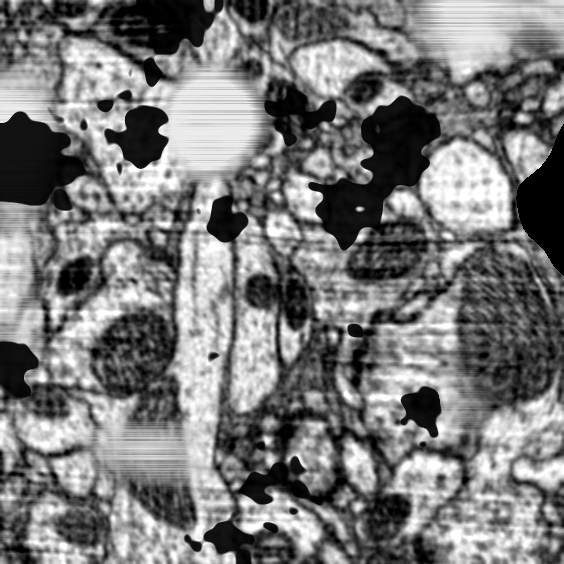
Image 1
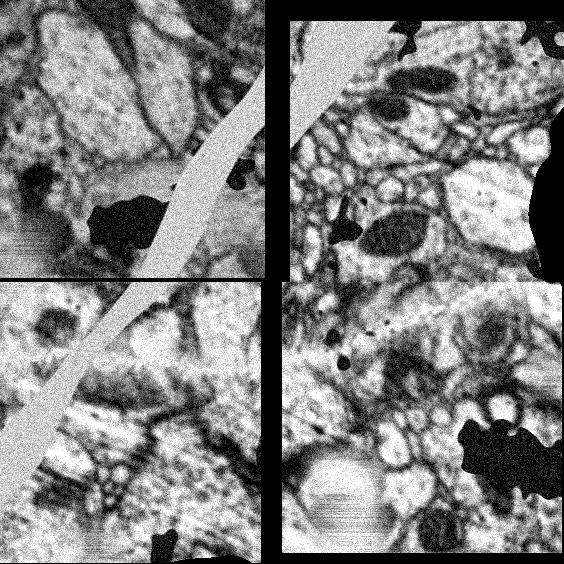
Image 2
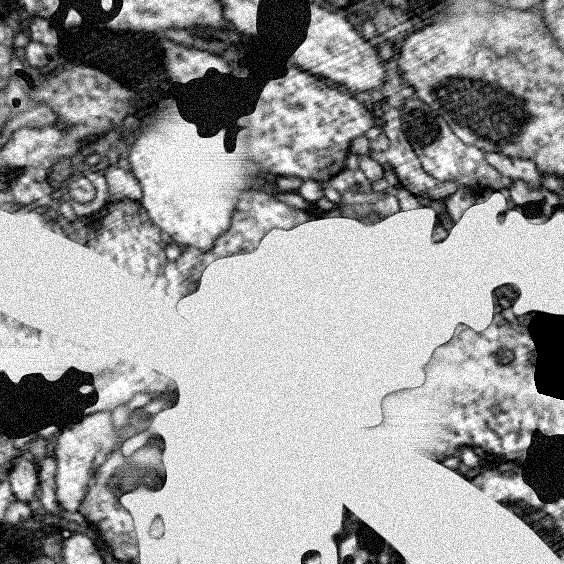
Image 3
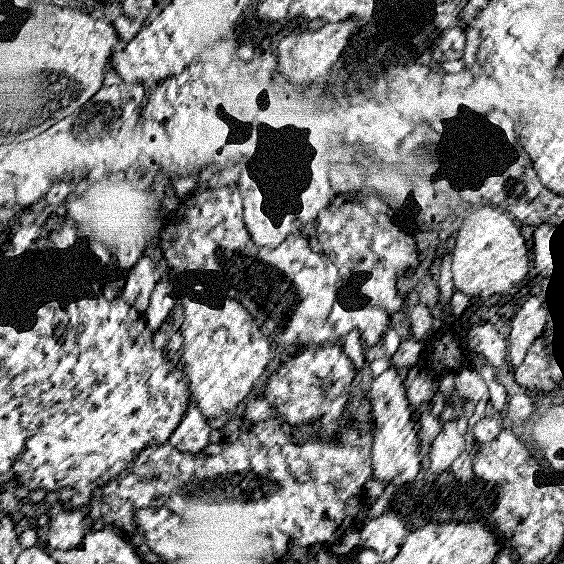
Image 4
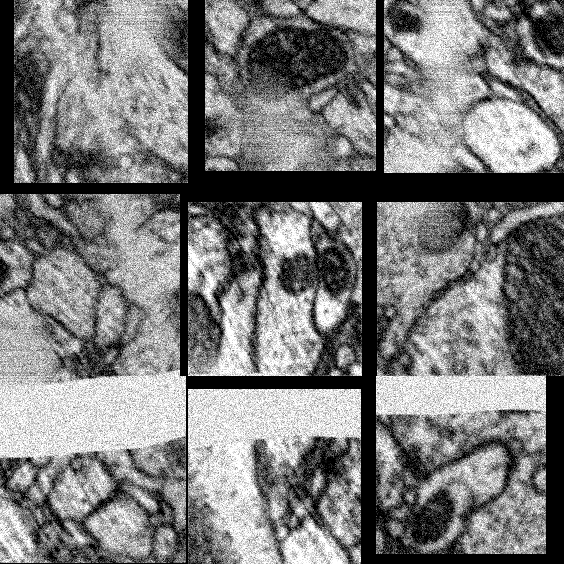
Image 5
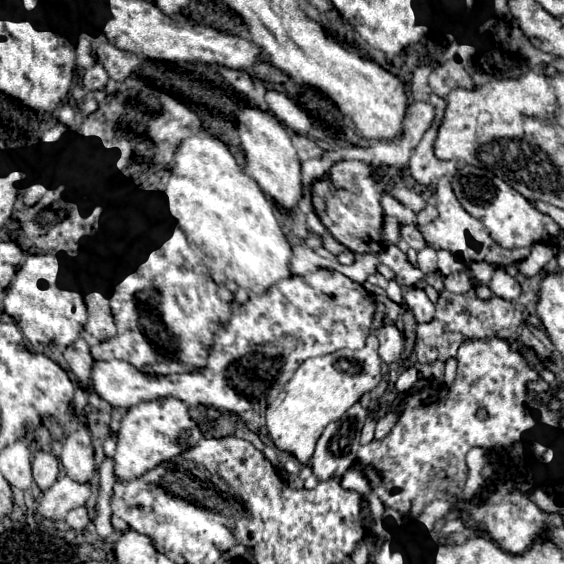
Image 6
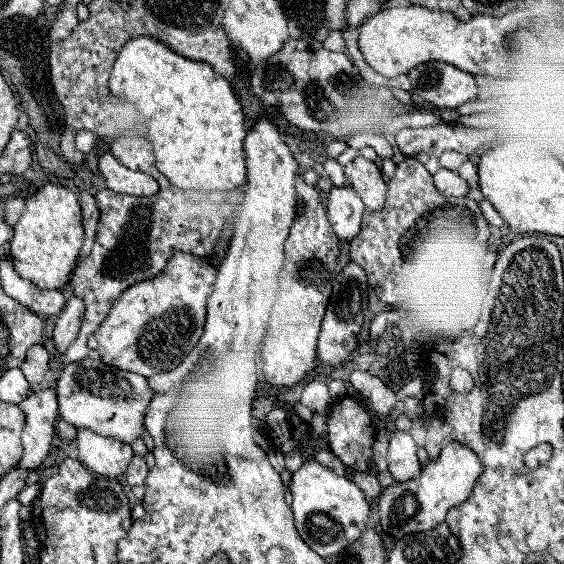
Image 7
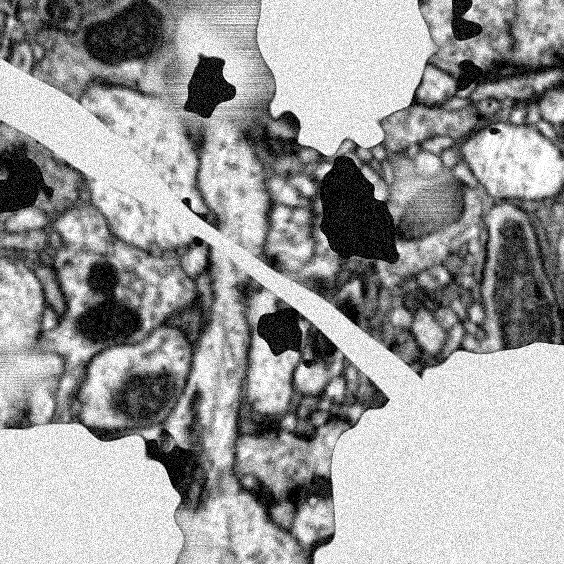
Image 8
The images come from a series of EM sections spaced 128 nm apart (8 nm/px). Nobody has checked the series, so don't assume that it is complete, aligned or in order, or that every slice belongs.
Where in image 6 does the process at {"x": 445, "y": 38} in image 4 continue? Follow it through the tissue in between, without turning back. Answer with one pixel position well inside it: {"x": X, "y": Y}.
{"x": 95, "y": 78}

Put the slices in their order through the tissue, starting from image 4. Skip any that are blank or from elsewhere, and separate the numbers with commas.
4, 3, 6, 2, 8, 7, 1, 5

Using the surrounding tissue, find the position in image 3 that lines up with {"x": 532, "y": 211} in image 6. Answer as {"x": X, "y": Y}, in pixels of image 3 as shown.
{"x": 462, "y": 146}

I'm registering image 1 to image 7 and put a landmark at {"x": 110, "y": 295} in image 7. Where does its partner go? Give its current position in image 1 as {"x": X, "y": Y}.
{"x": 59, "y": 321}

